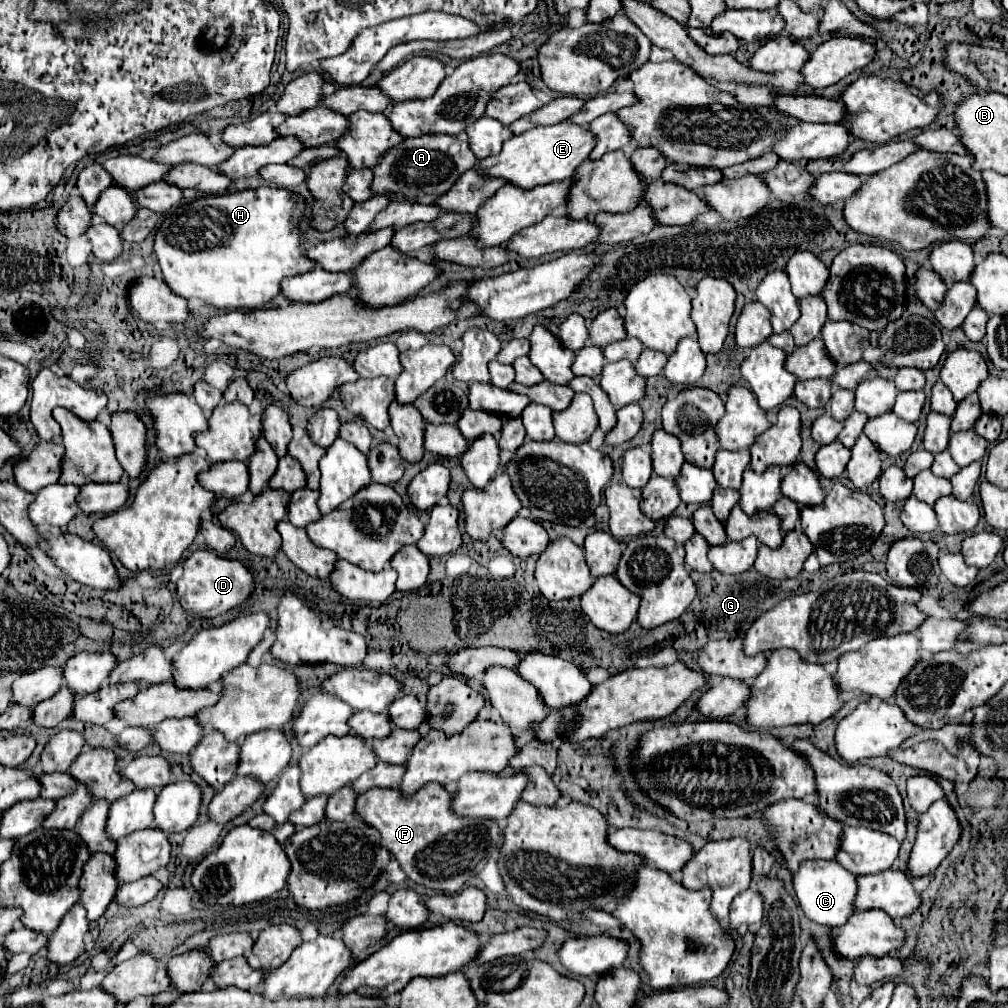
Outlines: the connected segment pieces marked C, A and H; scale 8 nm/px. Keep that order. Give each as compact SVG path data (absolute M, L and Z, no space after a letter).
M802 861L798 871L792 873L792 887L798 899L798 905L802 907L804 915L820 925L844 925L846 917L854 913L854 893L858 889L856 877L842 869L836 861Z
M420 135L420 137L406 137L402 143L398 143L396 147L388 149L380 163L374 167L374 179L372 179L372 193L374 195L394 195L412 203L434 203L438 197L442 197L442 193L446 193L446 189L450 189L450 185L454 185L454 181L468 169L474 167L474 153L470 153L470 145L466 141L464 135Z
M262 185L228 195L202 195L164 213L154 235L154 255L166 285L184 299L200 299L218 309L254 309L270 303L280 295L280 281L284 277L314 269L314 263L304 255L304 243L296 227L298 219L294 217L296 201L292 197L290 191Z

